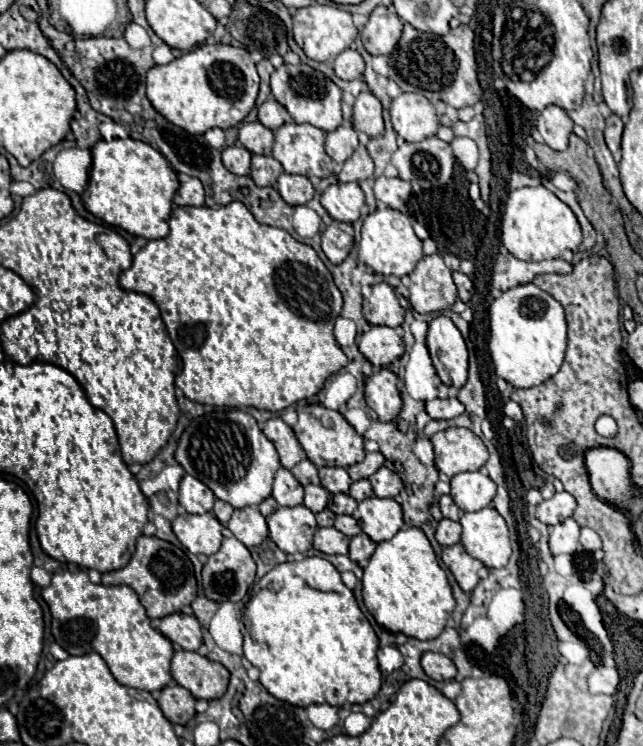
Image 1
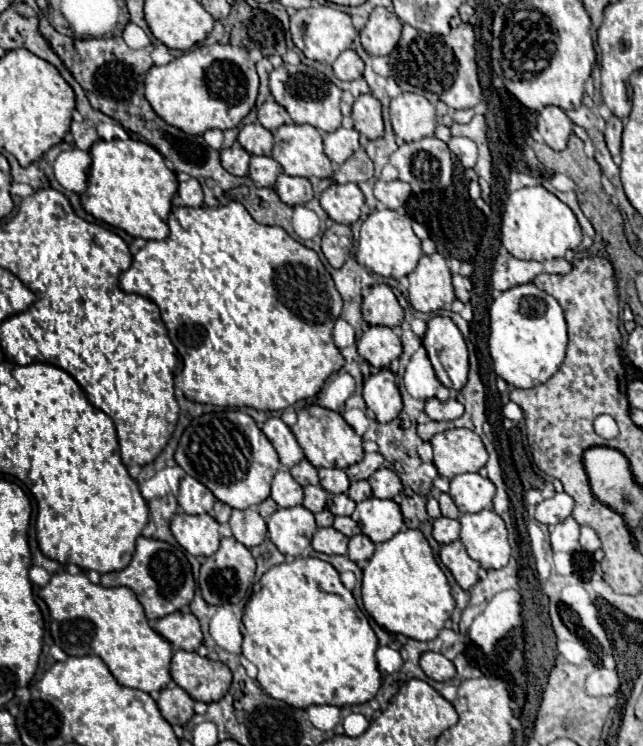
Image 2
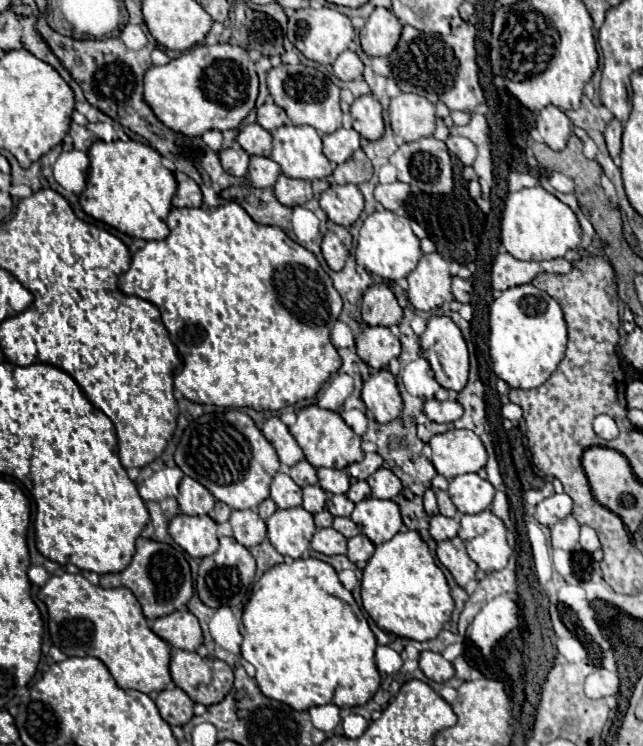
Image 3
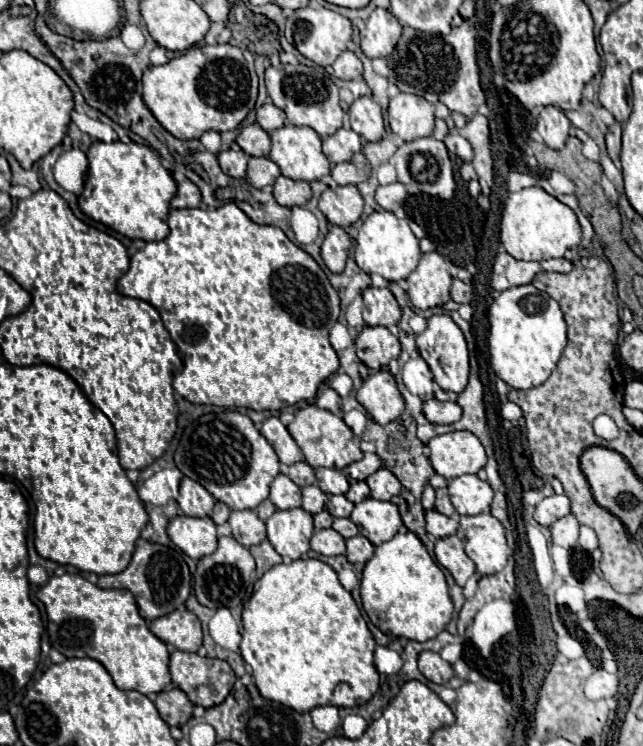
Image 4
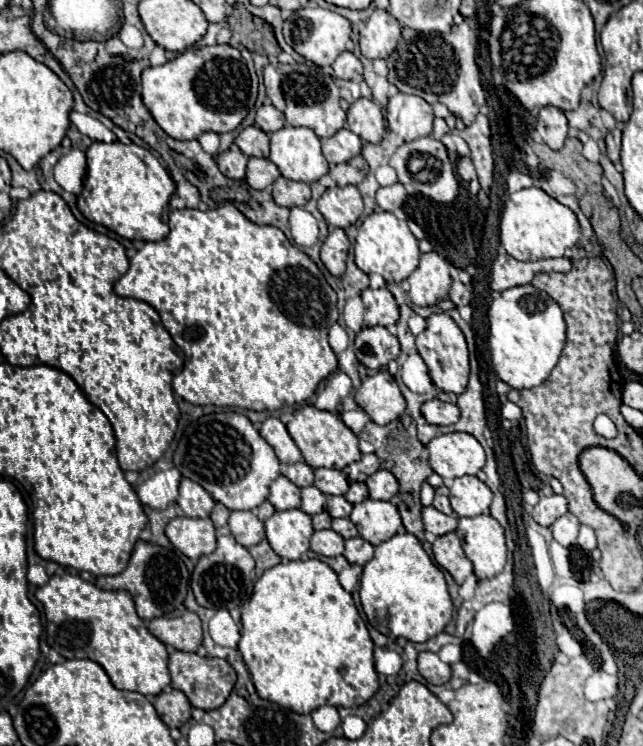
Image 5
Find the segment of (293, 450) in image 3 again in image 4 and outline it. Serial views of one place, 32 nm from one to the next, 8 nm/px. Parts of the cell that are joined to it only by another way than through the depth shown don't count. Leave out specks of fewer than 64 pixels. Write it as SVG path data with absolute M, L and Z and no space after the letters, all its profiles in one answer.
M268 418L262 424L260 432L272 444L272 448L276 450L276 454L278 454L278 458L280 458L282 464L290 466L290 464L296 464L296 462L304 460L302 450L298 448L298 444L294 442L294 438L290 436L290 432L286 430L286 426L278 418Z

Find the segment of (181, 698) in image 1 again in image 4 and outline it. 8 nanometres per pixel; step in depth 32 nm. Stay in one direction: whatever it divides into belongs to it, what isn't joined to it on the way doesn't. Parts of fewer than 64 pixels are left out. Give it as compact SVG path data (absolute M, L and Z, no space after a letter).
M178 688L162 690L160 694L156 694L154 704L156 704L156 710L158 710L160 718L168 726L184 726L192 718L192 708L194 706L188 700L188 696L184 692L180 692Z

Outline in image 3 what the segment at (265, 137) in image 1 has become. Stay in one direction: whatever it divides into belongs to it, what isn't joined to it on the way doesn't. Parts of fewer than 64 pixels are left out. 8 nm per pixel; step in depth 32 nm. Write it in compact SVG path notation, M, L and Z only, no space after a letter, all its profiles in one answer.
M248 124L240 130L236 142L250 154L250 156L270 156L272 136L260 124Z

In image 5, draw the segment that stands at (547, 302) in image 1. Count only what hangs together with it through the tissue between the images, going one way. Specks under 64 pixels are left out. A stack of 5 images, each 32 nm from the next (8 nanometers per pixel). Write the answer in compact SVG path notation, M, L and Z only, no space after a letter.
M532 284L514 286L498 294L498 298L490 304L488 320L488 348L492 366L500 380L516 390L542 384L558 364L566 342L566 324L560 306L546 292L536 290Z

